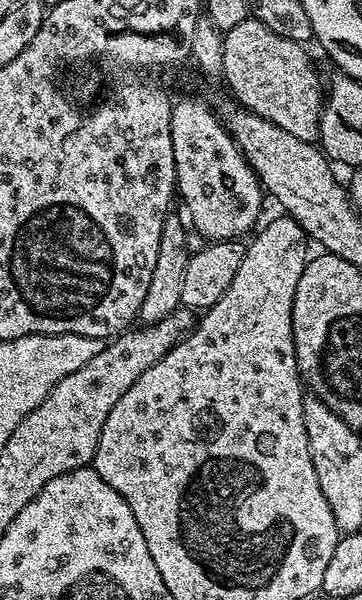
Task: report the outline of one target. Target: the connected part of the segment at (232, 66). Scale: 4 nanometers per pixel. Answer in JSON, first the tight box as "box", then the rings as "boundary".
{"box":[223,16,323,143],"boundary":[[[250,16],[243,20],[243,24],[235,24],[235,28],[224,31],[223,44],[223,82],[229,85],[236,101],[253,114],[271,120],[283,132],[291,132],[291,136],[299,136],[299,140],[316,143],[321,137],[319,124],[321,123],[321,108],[323,105],[323,78],[317,75],[313,62],[302,43],[287,40],[271,28],[267,28],[258,20]]]}

